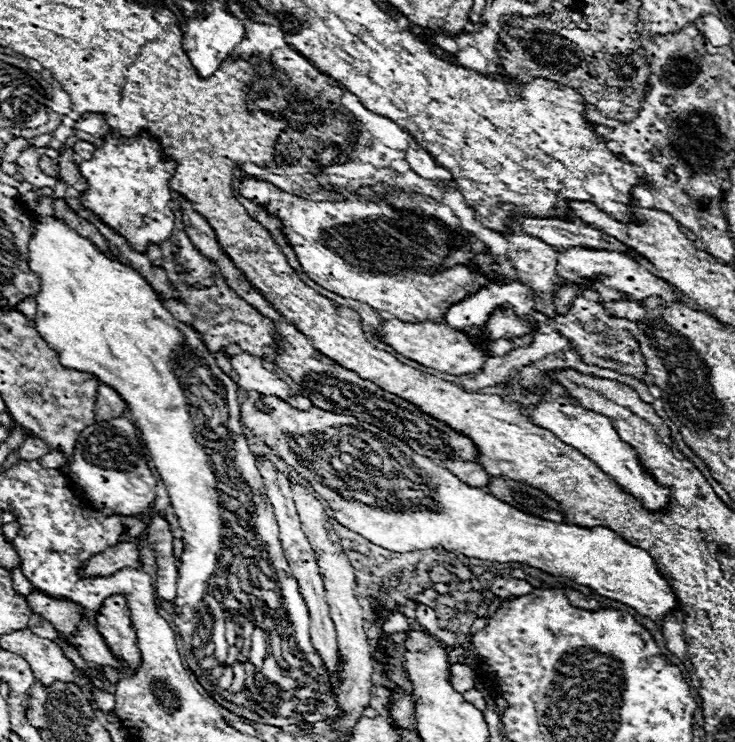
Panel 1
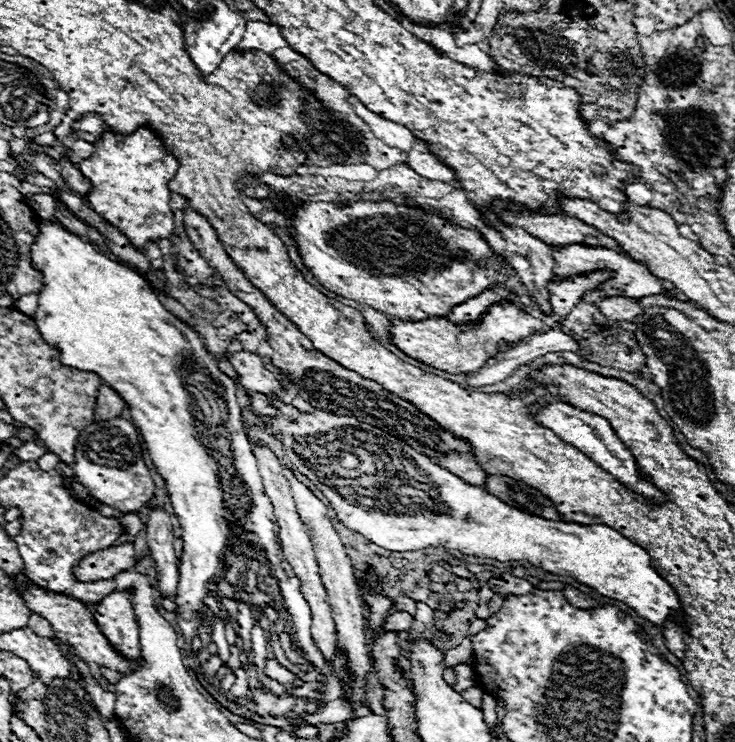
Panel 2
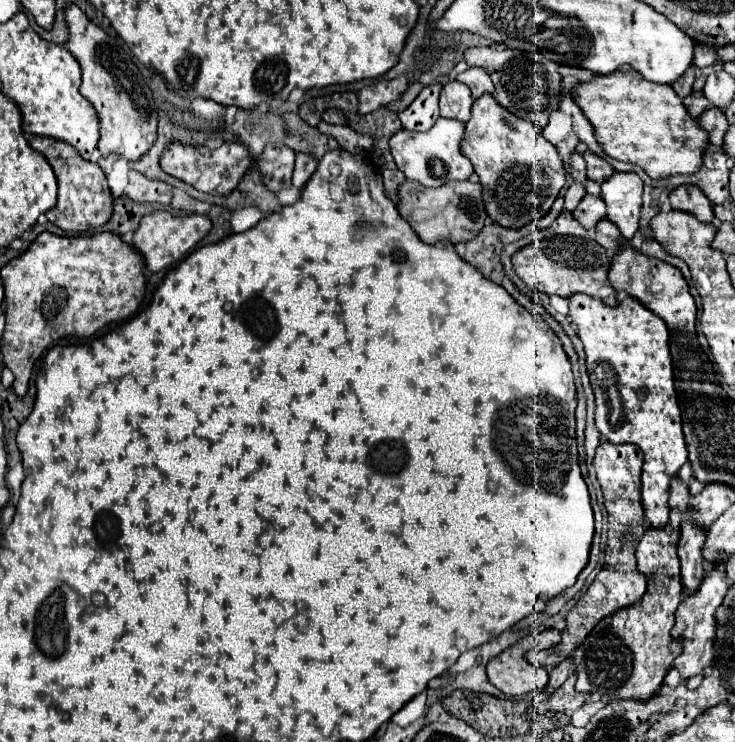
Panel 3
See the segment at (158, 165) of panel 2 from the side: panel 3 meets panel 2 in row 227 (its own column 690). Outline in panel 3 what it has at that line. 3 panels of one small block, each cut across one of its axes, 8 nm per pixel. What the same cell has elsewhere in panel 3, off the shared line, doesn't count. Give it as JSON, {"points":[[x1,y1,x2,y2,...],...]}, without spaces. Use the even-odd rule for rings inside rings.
{"points":[[624,66,612,74,594,76,594,80,582,82,572,92,608,156,638,164,650,178,700,170,708,132,690,116,672,86,650,82,632,66]]}

